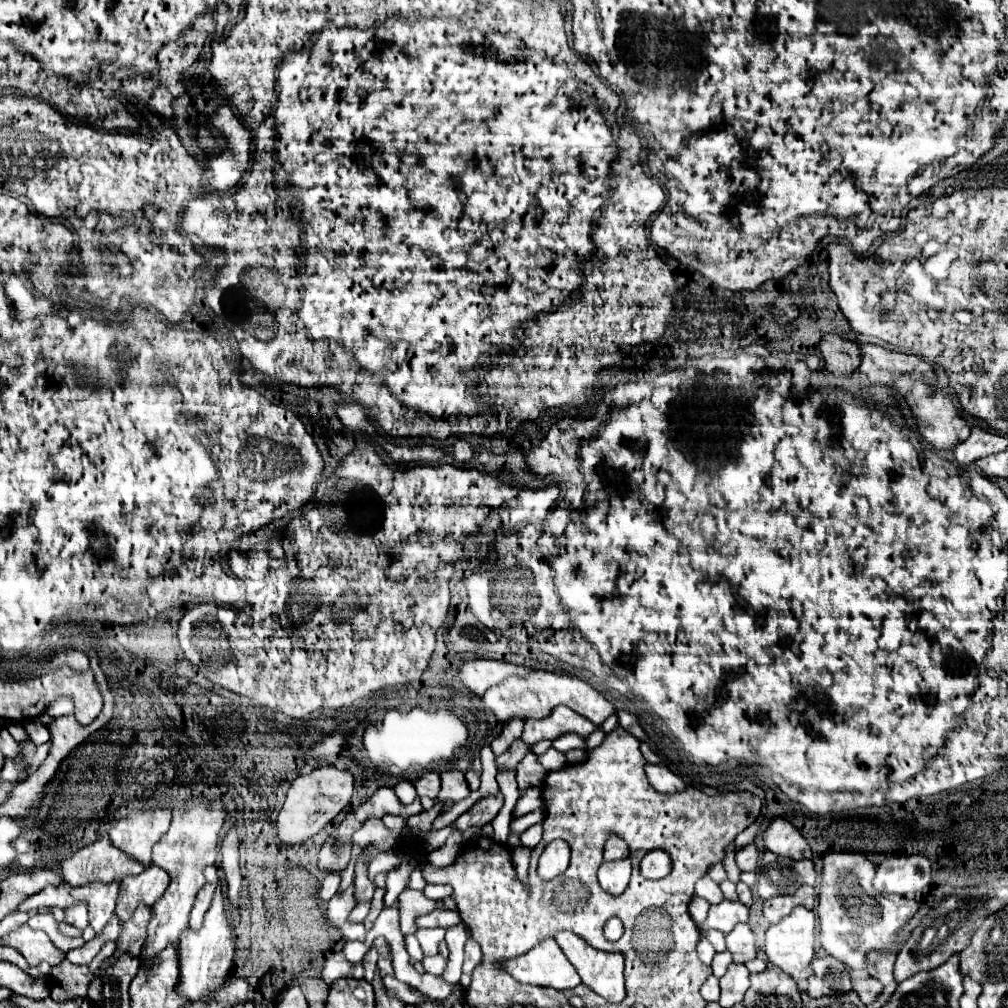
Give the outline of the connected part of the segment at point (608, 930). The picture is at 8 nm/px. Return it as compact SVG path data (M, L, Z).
M611 918L611 920L605 924L605 938L607 938L607 940L619 940L621 936L623 936L623 924L621 924L621 920Z

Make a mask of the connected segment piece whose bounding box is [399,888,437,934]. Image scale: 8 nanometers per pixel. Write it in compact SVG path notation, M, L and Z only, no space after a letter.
M405 890L399 896L399 908L401 908L401 932L403 934L415 934L419 930L419 926L415 924L417 916L429 914L431 910L435 910L435 900L429 900L423 896L423 892L419 890Z

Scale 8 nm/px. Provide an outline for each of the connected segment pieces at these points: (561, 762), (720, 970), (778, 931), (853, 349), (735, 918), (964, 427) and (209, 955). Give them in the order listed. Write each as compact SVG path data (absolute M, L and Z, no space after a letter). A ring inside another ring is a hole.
M549 748L543 756L539 756L539 762L551 772L551 770L557 770L557 768L563 768L567 764L567 758L565 754L557 752L555 748Z
M721 952L721 954L715 954L715 958L713 958L711 964L713 976L721 978L721 976L727 972L727 966L729 966L731 962L733 962L733 960L731 960L731 954L729 954L729 952Z
M795 906L789 916L769 926L765 952L769 962L781 968L783 972L787 972L793 980L799 982L799 980L808 979L813 974L813 970L809 968L809 962L815 958L815 914L805 906Z
M825 334L819 348L827 370L833 374L853 374L861 364L861 346L837 334Z
M723 900L723 902L711 906L707 920L701 924L701 930L715 928L723 934L729 934L735 924L747 922L747 920L749 920L749 908L747 906L743 906L741 902Z
M901 376L895 382L895 388L899 390L899 394L905 398L905 402L909 404L915 420L917 420L917 428L923 436L923 440L927 444L931 444L935 450L953 450L955 444L963 442L969 438L969 424L967 420L959 414L959 408L955 404L955 398L947 398L943 394L929 394L929 386L921 380L911 380L909 376Z
M217 888L213 896L213 904L209 912L205 914L205 920L197 932L181 932L179 940L179 956L181 956L181 980L177 990L187 994L189 1000L203 998L209 990L217 990L225 984L225 978L231 970L233 964L233 954L235 954L235 932L231 928L231 922L225 914L225 896L221 888Z

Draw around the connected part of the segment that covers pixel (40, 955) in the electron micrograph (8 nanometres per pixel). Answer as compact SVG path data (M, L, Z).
M27 923L5 936L1 944L17 948L25 956L29 966L37 966L41 962L57 966L65 960L65 954L59 948L55 948L55 944L45 932L29 930Z

